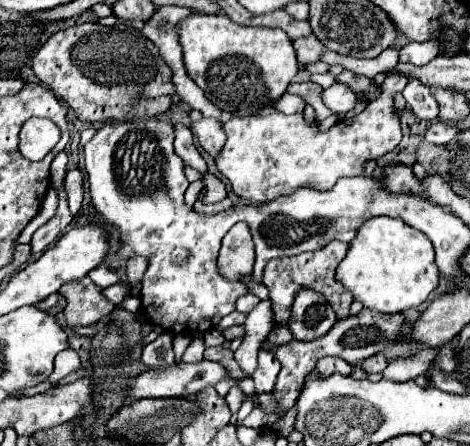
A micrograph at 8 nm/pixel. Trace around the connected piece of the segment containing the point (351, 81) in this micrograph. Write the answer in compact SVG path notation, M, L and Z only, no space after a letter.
M342 71L340 75L336 75L336 81L350 85L356 93L366 93L366 95L370 95L372 99L376 99L376 97L380 95L380 87L376 87L368 77L356 75L356 73L352 73L352 71Z

